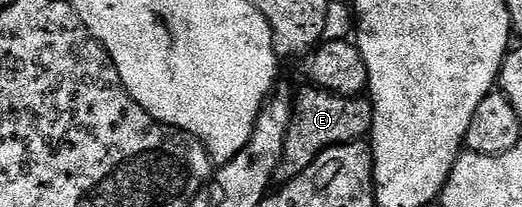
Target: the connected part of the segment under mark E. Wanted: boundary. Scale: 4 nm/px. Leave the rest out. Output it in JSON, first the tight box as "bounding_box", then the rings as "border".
{"bounding_box":[275,85,373,184],"border":[[[316,85],[298,90],[293,105],[293,120],[287,129],[287,141],[283,141],[283,155],[275,176],[278,184],[299,177],[319,153],[340,143],[364,140],[373,130],[373,105],[368,98],[356,95],[336,95]]]}

